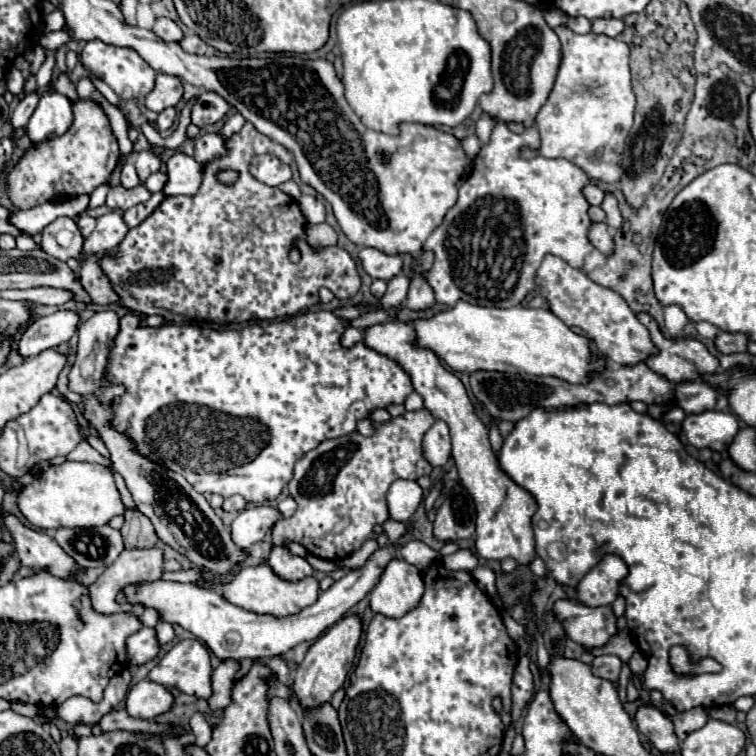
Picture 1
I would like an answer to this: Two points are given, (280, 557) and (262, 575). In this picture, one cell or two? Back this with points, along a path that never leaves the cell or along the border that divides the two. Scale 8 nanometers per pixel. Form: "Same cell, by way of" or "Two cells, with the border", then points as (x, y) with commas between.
Two cells, with the border (267, 564), (284, 581), (296, 582), (313, 576)

